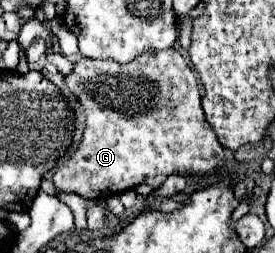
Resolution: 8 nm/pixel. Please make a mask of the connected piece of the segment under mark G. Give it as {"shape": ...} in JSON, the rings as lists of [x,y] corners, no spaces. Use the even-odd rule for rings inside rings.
{"shape":[[[177,49],[147,53],[133,59],[131,63],[99,59],[95,61],[81,57],[75,63],[73,71],[65,77],[65,83],[83,105],[85,129],[75,153],[53,175],[57,191],[73,191],[83,197],[93,197],[101,201],[109,195],[133,189],[141,183],[159,189],[173,173],[179,173],[183,177],[201,177],[221,165],[223,147],[217,141],[215,131],[205,121],[197,75]]]}

